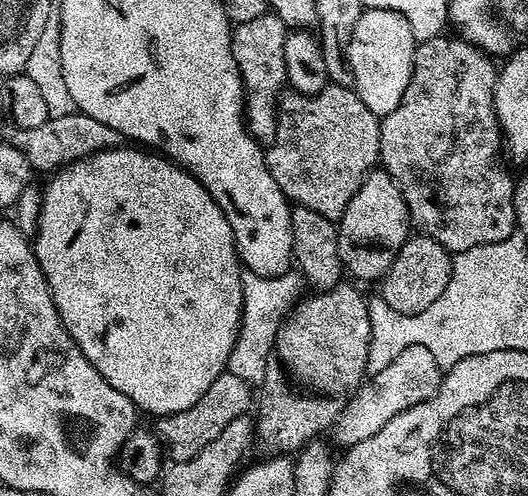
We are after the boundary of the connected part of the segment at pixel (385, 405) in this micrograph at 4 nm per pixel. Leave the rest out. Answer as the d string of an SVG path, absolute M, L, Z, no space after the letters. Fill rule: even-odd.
M420 344L405 347L384 371L370 378L371 383L367 381L356 388L332 426L331 435L334 435L336 441L343 445L342 447L350 447L369 438L393 419L394 415L431 398L440 387L442 374L443 370L437 359L427 347L422 347Z

